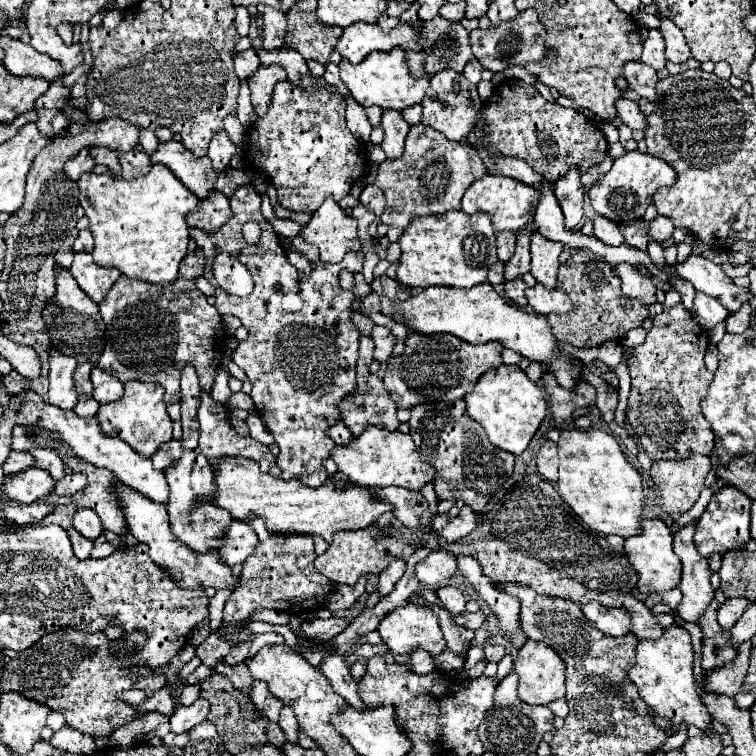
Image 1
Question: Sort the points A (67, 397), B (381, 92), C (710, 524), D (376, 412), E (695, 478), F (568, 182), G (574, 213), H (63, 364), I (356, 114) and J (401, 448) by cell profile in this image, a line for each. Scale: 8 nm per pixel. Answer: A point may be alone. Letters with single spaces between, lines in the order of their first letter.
A H
B
C
D
E
F G
I
J

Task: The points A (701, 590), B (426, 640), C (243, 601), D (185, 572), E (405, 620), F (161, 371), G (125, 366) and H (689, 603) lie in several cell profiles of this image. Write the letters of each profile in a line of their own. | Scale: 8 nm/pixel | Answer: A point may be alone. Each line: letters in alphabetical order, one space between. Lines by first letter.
A H
B E
C
D
F G

